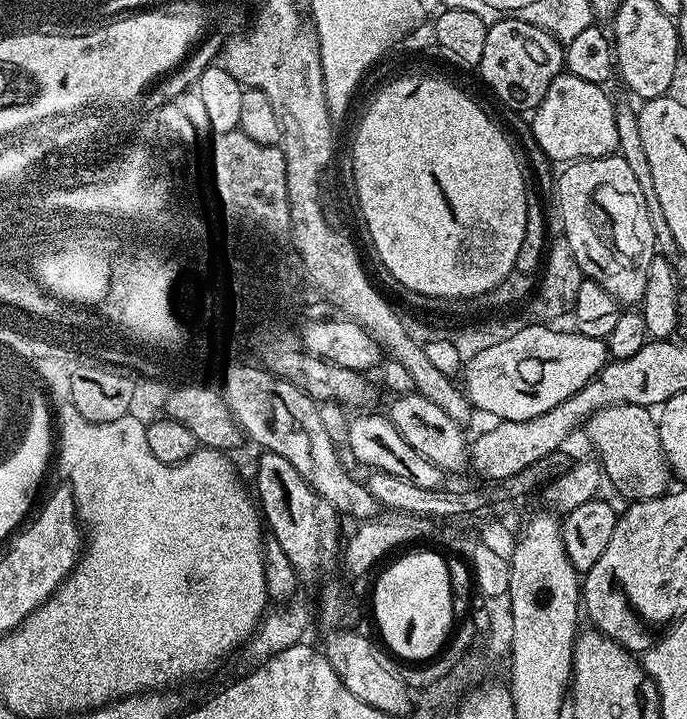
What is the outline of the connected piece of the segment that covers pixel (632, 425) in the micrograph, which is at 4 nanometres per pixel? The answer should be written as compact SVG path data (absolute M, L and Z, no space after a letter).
M611 404L602 410L598 410L593 416L588 417L583 425L582 432L588 435L592 448L597 452L602 469L616 486L622 486L622 492L629 501L649 500L655 496L662 496L669 491L670 469L668 460L664 457L662 442L658 438L656 429L657 417L649 409L633 404Z

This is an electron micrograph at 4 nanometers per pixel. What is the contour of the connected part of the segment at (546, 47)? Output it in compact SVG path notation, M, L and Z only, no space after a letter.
M497 20L488 25L478 75L506 107L528 114L540 105L542 98L546 98L550 82L565 71L564 50L565 45L561 41L530 22Z

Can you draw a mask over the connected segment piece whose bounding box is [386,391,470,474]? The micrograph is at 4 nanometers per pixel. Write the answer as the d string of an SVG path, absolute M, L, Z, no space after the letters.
M409 392L395 397L396 400L386 409L386 415L389 420L394 422L398 434L422 454L422 458L429 460L434 466L438 466L446 474L460 472L463 468L467 469L470 464L470 440L464 437L461 423L450 414L445 414L430 398L421 396L419 392Z

